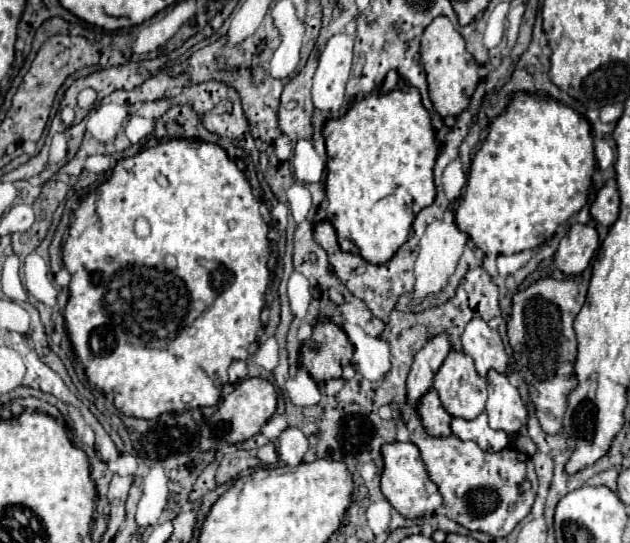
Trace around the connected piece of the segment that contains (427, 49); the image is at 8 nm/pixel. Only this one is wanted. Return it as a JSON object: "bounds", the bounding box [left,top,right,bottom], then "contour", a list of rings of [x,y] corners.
{"bounds":[421,17,479,117],"contour":[[[447,17],[435,19],[423,33],[421,39],[421,65],[427,71],[429,95],[433,101],[435,111],[441,117],[459,117],[467,107],[469,99],[475,93],[479,79],[479,65],[475,63],[473,55],[465,49],[465,39],[453,27]]]}

